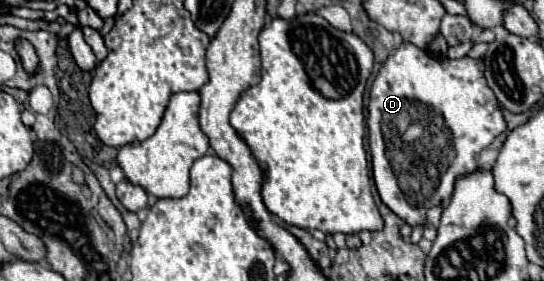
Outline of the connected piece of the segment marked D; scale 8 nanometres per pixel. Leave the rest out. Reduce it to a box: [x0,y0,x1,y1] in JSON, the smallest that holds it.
[367,42,507,226]

